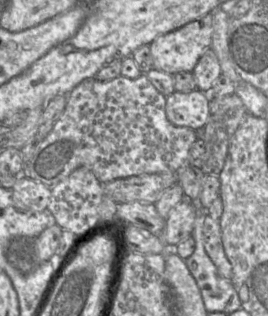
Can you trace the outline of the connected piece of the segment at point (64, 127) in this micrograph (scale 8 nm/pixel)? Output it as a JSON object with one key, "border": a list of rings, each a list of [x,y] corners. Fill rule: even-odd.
{"border":[[[140,74],[135,79],[118,76],[109,81],[98,81],[94,78],[88,78],[80,82],[74,87],[67,95],[64,110],[55,122],[52,130],[48,135],[39,143],[33,157],[24,165],[22,175],[34,181],[39,181],[47,187],[52,188],[57,183],[67,177],[73,170],[78,167],[84,166],[92,171],[95,177],[101,183],[107,183],[115,179],[126,178],[129,176],[136,176],[140,174],[176,172],[176,170],[189,159],[189,150],[191,145],[197,138],[196,131],[188,127],[175,126],[166,117],[165,113],[166,96],[157,91],[151,84],[146,74]]]}

